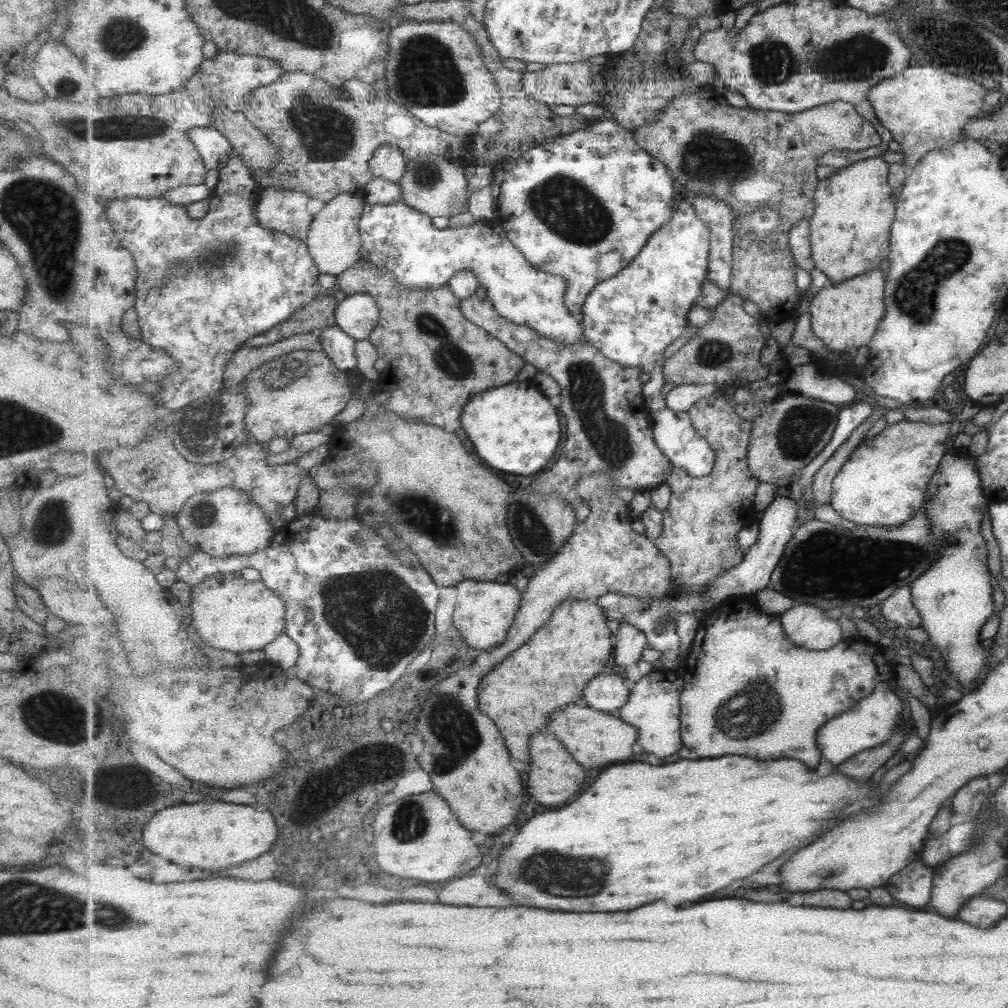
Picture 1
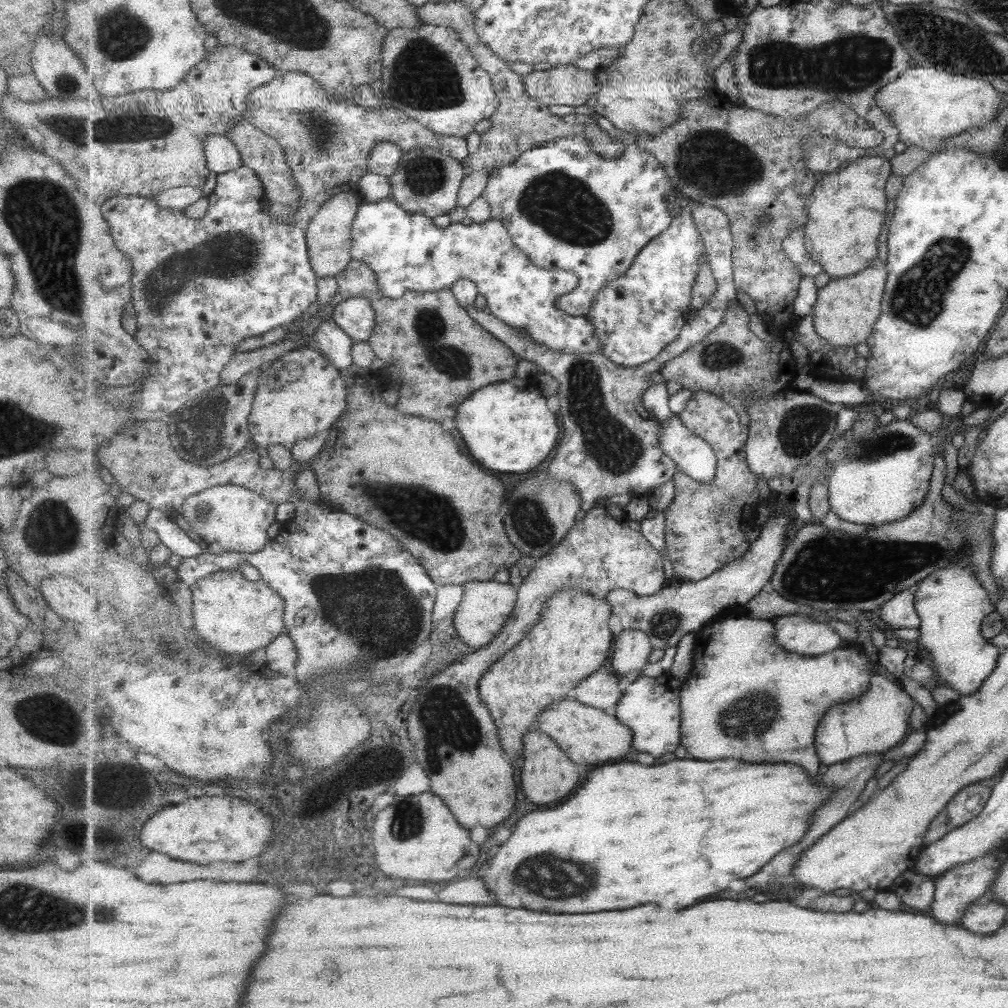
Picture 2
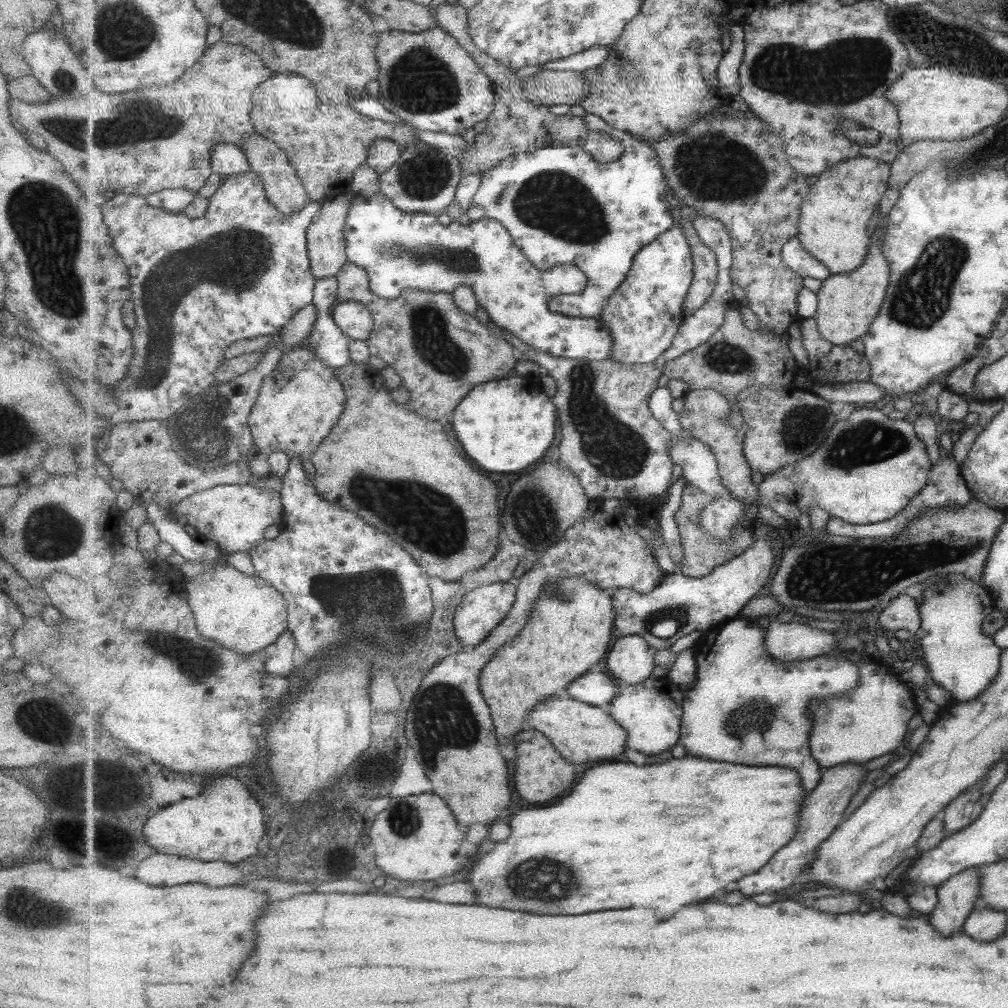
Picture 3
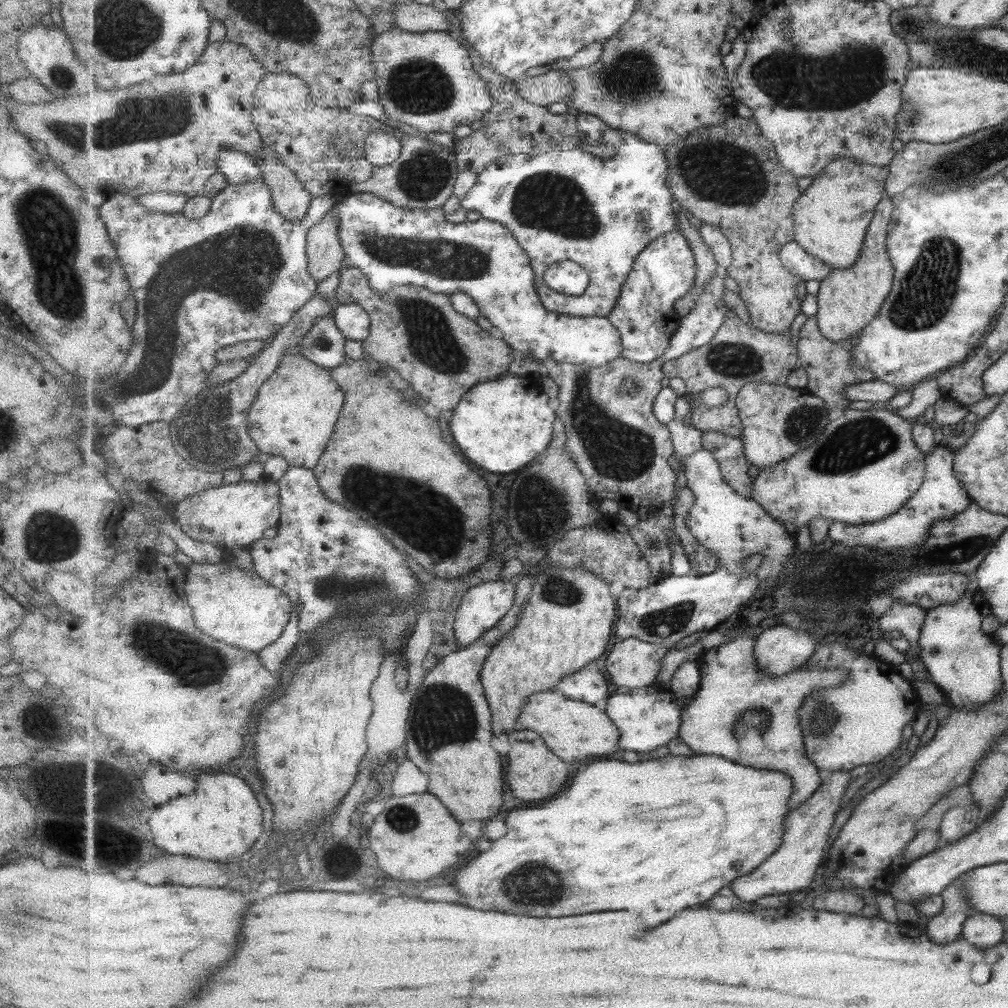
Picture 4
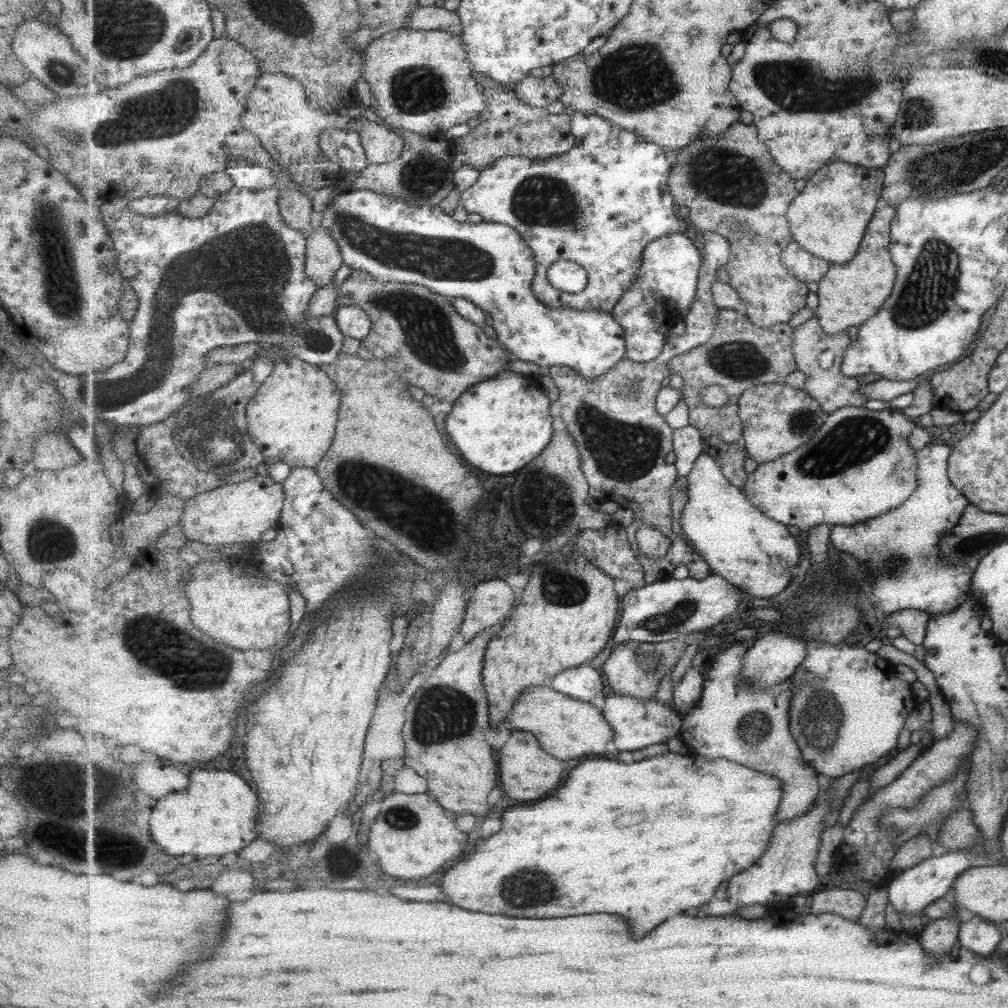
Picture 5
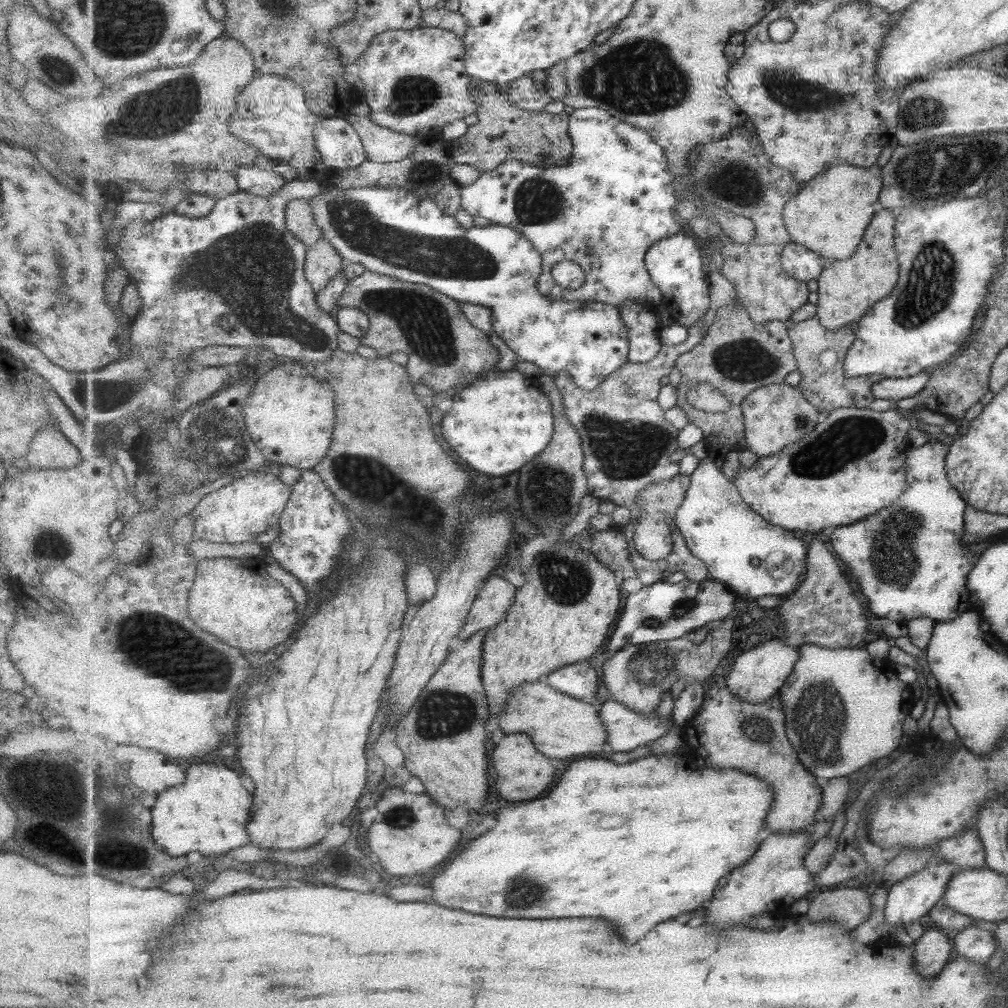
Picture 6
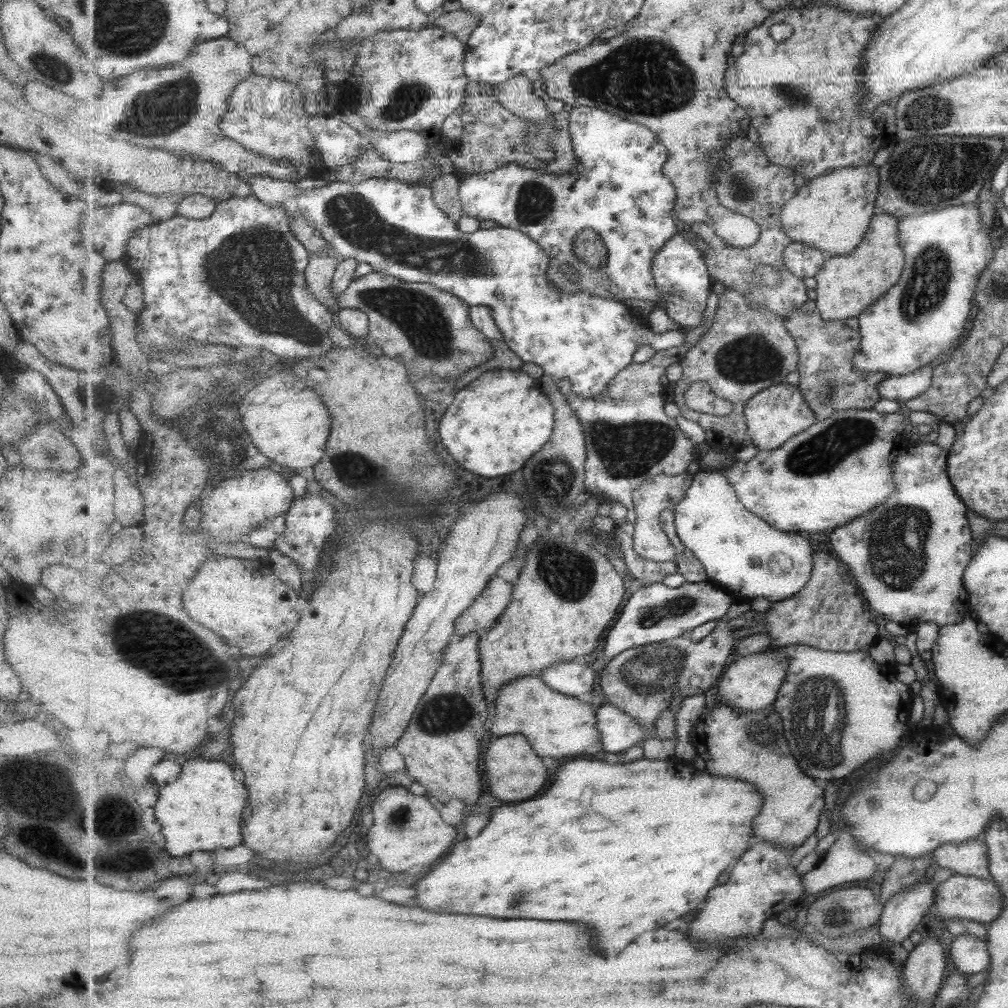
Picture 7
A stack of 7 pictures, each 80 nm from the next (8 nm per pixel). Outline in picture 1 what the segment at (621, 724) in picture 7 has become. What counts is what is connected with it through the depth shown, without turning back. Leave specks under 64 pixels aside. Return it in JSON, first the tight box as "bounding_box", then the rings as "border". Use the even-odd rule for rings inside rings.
{"bounding_box":[618,675,683,758],"border":[[[649,675],[643,676],[631,685],[631,698],[619,710],[618,715],[625,722],[639,729],[638,749],[647,754],[655,754],[659,758],[667,758],[667,756],[677,754],[683,748],[681,704],[683,691],[682,681]]]}

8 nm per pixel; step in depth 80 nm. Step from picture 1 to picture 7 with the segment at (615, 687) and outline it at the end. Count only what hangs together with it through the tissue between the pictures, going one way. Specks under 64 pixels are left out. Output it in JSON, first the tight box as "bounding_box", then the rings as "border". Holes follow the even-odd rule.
{"bounding_box":[543,661,595,696],"border":[[[561,661],[543,672],[543,680],[557,692],[569,696],[589,696],[595,686],[595,670],[575,661]]]}

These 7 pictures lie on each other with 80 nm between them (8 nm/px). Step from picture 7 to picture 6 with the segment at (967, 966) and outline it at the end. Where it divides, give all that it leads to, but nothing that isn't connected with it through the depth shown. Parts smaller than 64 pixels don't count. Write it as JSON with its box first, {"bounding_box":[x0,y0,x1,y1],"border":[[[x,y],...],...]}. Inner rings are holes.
{"bounding_box":[953,925,996,965],"border":[[[969,925],[957,931],[953,940],[956,942],[955,953],[976,965],[983,965],[996,948],[992,931],[976,925]]]}

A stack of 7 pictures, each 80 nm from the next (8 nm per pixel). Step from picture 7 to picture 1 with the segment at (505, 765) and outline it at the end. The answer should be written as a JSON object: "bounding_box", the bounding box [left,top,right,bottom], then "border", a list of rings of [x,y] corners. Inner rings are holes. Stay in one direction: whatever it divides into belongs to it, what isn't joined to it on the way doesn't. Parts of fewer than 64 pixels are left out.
{"bounding_box":[529,734,587,804],"border":[[[539,734],[533,738],[531,744],[531,754],[533,754],[533,770],[529,776],[529,792],[541,802],[541,804],[565,804],[573,796],[577,796],[585,782],[587,782],[587,772],[576,757],[571,756],[571,752],[563,746],[563,742],[555,734]]]}

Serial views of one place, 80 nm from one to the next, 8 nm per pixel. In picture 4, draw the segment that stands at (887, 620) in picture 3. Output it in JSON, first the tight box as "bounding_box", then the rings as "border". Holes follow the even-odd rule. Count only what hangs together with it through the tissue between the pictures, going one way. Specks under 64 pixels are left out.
{"bounding_box":[881,602,925,641],"border":[[[893,602],[889,610],[885,612],[881,629],[885,633],[897,631],[901,633],[901,639],[905,641],[916,641],[920,639],[920,630],[923,627],[925,610],[917,608],[915,604],[899,604]]]}

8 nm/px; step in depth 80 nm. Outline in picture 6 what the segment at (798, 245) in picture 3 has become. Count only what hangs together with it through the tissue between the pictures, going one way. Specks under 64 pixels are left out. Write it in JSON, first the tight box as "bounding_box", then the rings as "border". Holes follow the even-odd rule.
{"bounding_box":[782,242,829,282],"border":[[[791,242],[785,247],[782,262],[783,267],[791,276],[809,282],[820,280],[829,261],[817,252],[813,252],[813,249]]]}

